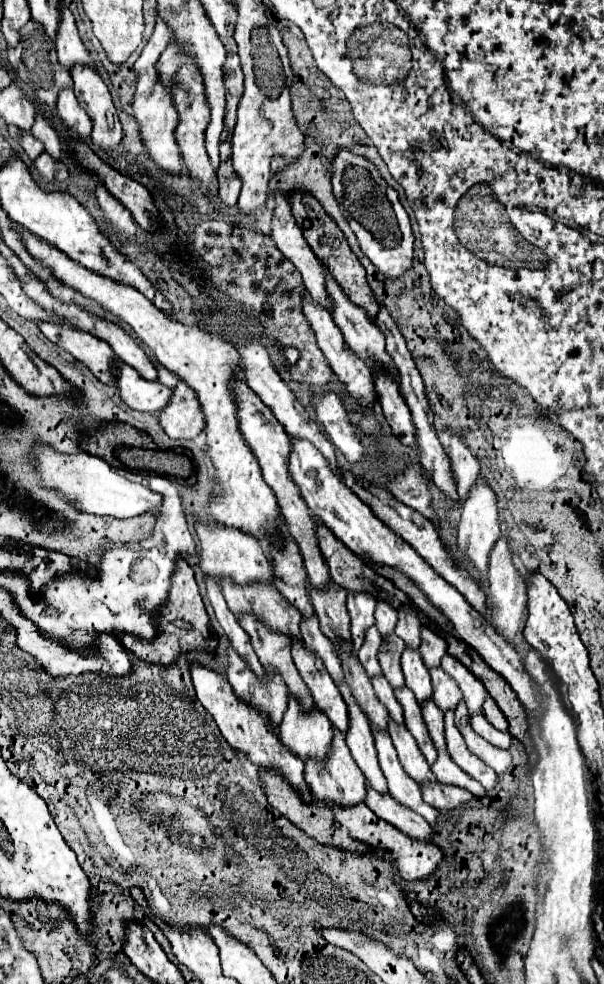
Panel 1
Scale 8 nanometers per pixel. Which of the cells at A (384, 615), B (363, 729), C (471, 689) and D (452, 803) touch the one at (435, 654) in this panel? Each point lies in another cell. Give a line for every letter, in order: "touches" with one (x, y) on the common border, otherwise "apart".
A: apart
B: apart
C: touches (442, 658)
D: apart

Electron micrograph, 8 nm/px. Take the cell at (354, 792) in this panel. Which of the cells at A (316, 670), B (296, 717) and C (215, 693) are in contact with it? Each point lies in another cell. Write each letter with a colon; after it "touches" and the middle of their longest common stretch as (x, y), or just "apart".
A: touches (339, 731)
B: touches (328, 752)
C: touches (307, 784)

